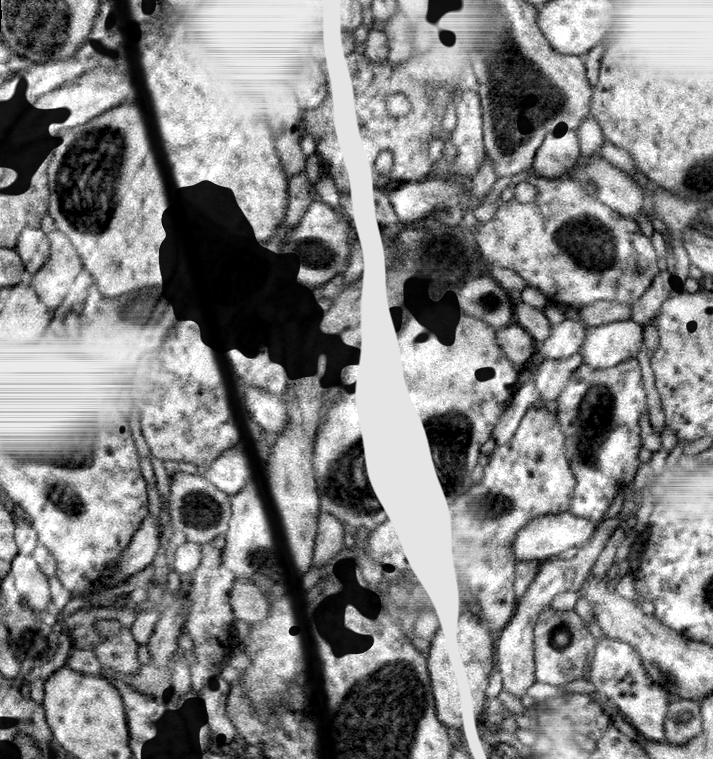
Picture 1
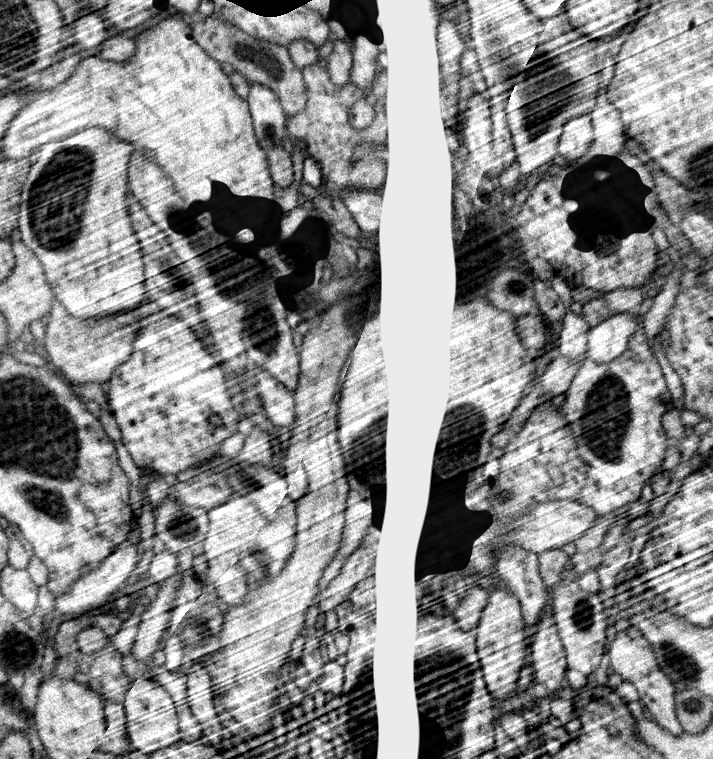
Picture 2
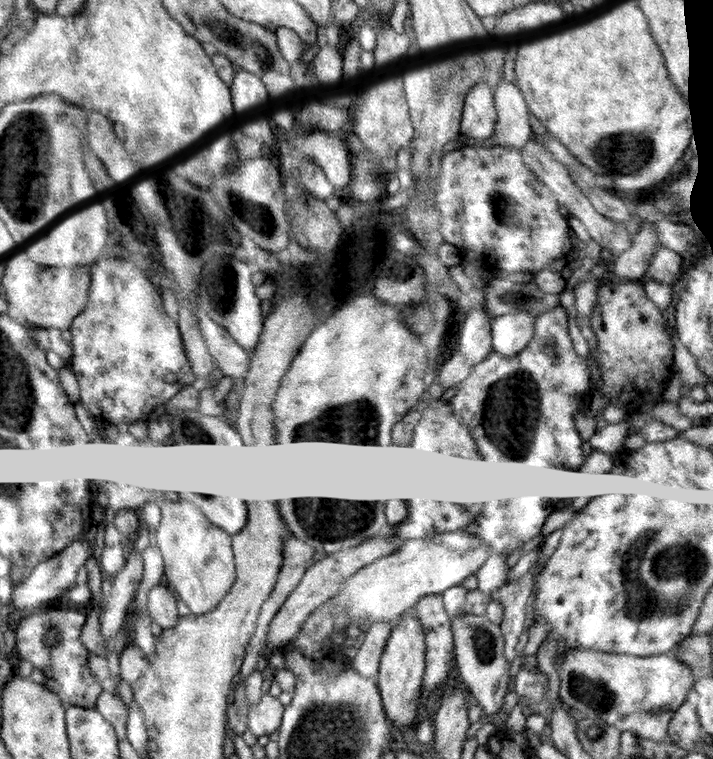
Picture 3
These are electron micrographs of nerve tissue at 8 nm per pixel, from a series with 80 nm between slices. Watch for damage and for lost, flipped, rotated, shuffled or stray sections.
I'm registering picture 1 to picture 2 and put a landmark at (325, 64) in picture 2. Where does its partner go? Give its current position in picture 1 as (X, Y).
(356, 53)

